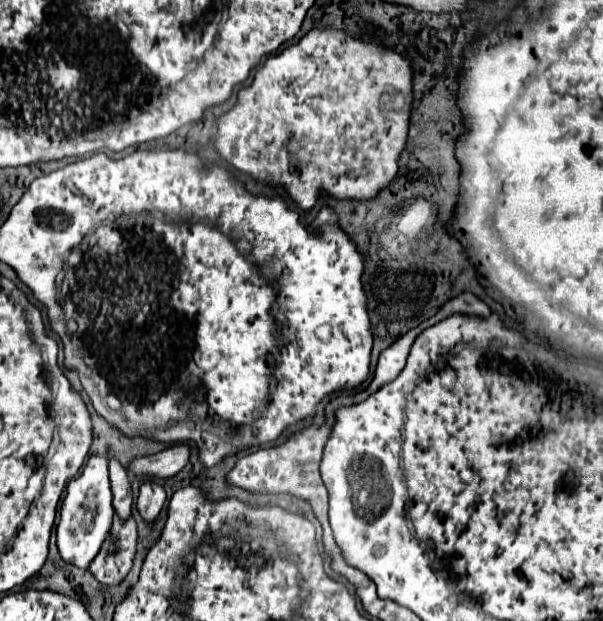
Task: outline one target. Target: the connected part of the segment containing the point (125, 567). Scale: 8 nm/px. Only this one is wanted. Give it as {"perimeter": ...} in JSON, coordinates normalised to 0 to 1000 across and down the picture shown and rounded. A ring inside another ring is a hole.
{"perimeter":[[[189,828],[182,860],[149,908],[149,921],[166,940],[196,940],[212,924],[226,889],[226,866],[229,860],[222,834],[212,834],[202,844],[196,828]]]}

